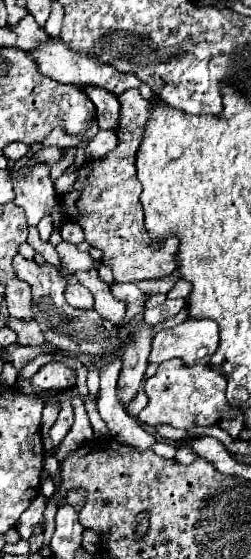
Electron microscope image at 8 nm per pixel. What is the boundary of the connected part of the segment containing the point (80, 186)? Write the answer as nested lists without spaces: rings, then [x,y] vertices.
[[[128,89],[118,97],[122,125],[118,129],[118,145],[104,159],[86,161],[78,169],[72,193],[62,197],[70,221],[84,229],[86,241],[102,251],[102,263],[112,269],[118,283],[134,283],[140,279],[160,279],[174,271],[176,237],[168,237],[160,247],[146,237],[144,213],[140,205],[140,183],[136,179],[136,153],[144,139],[144,127],[150,119],[150,103],[142,99],[138,89]]]

